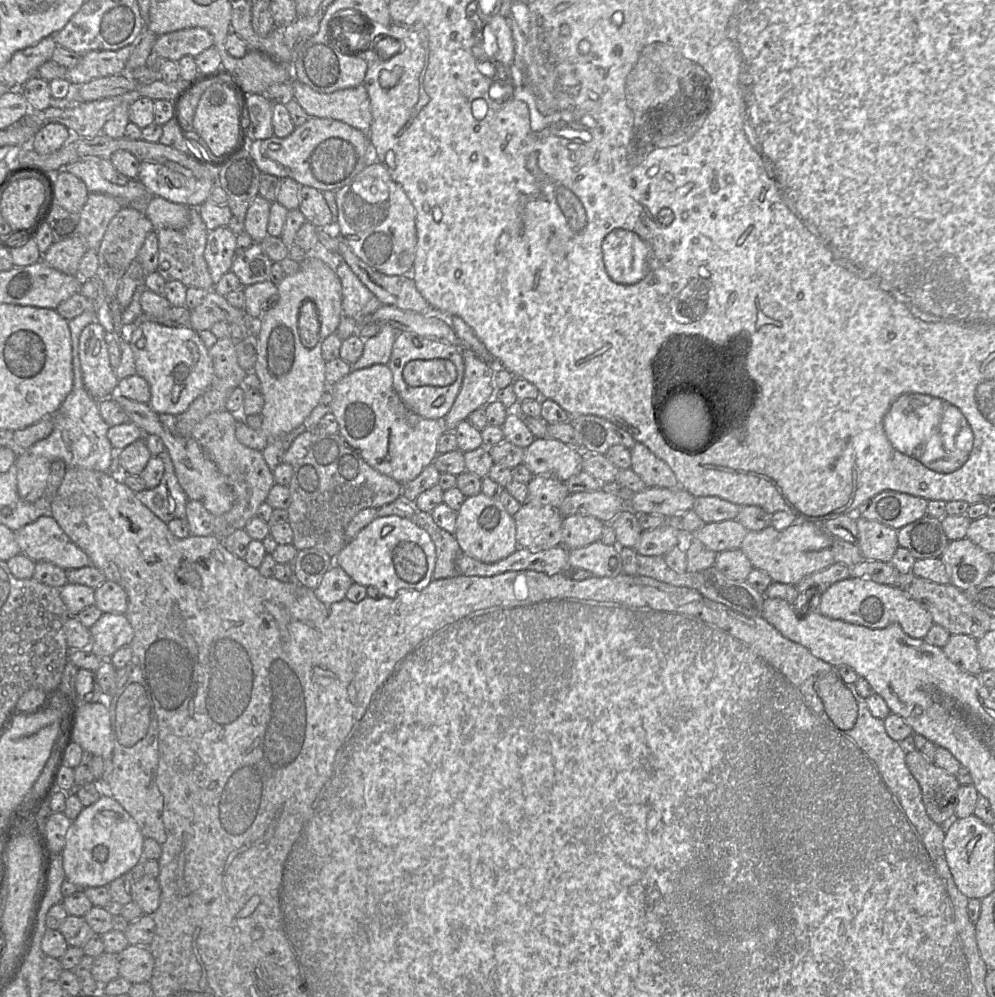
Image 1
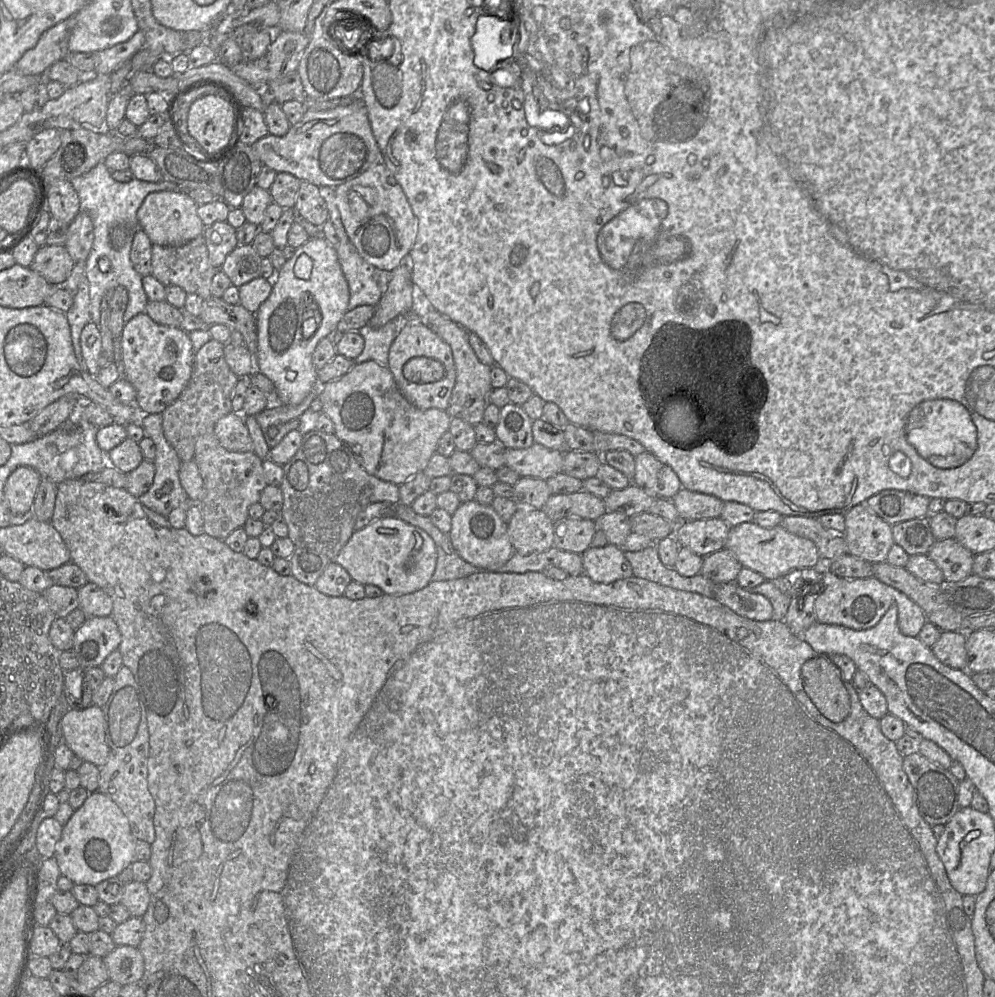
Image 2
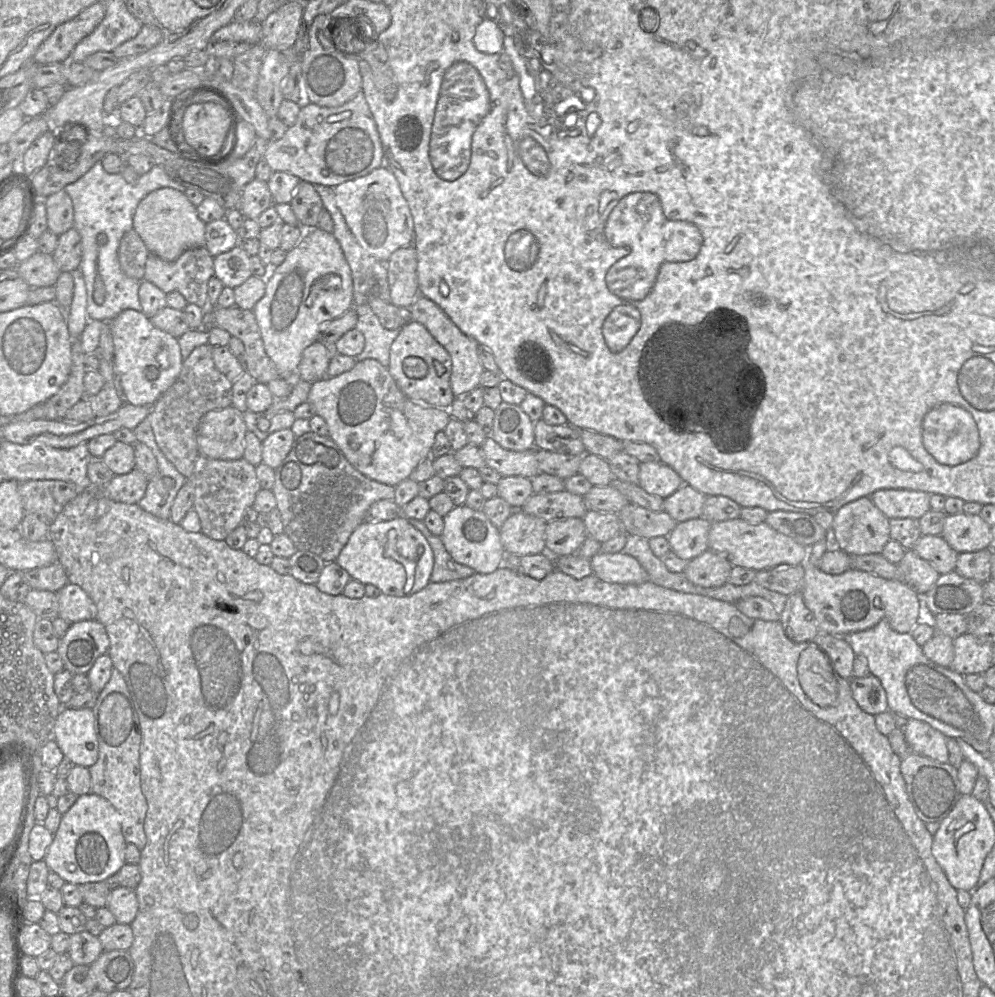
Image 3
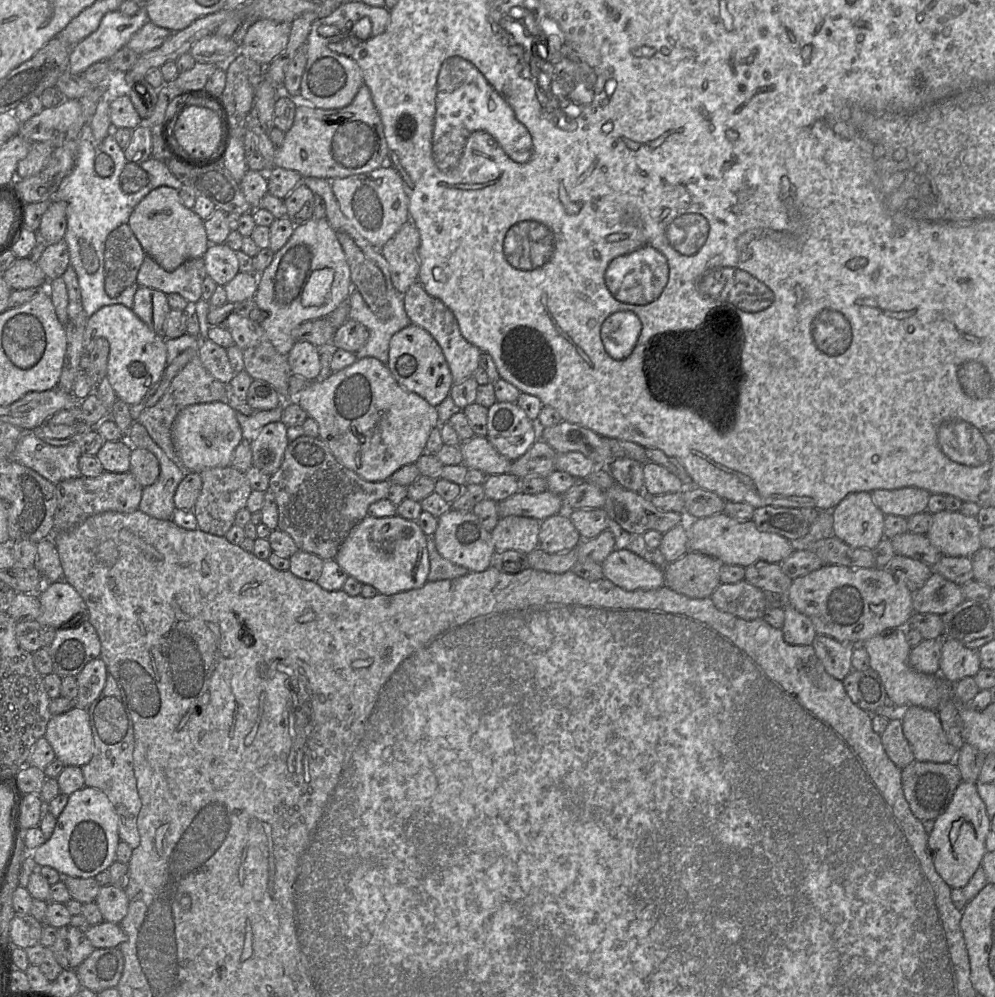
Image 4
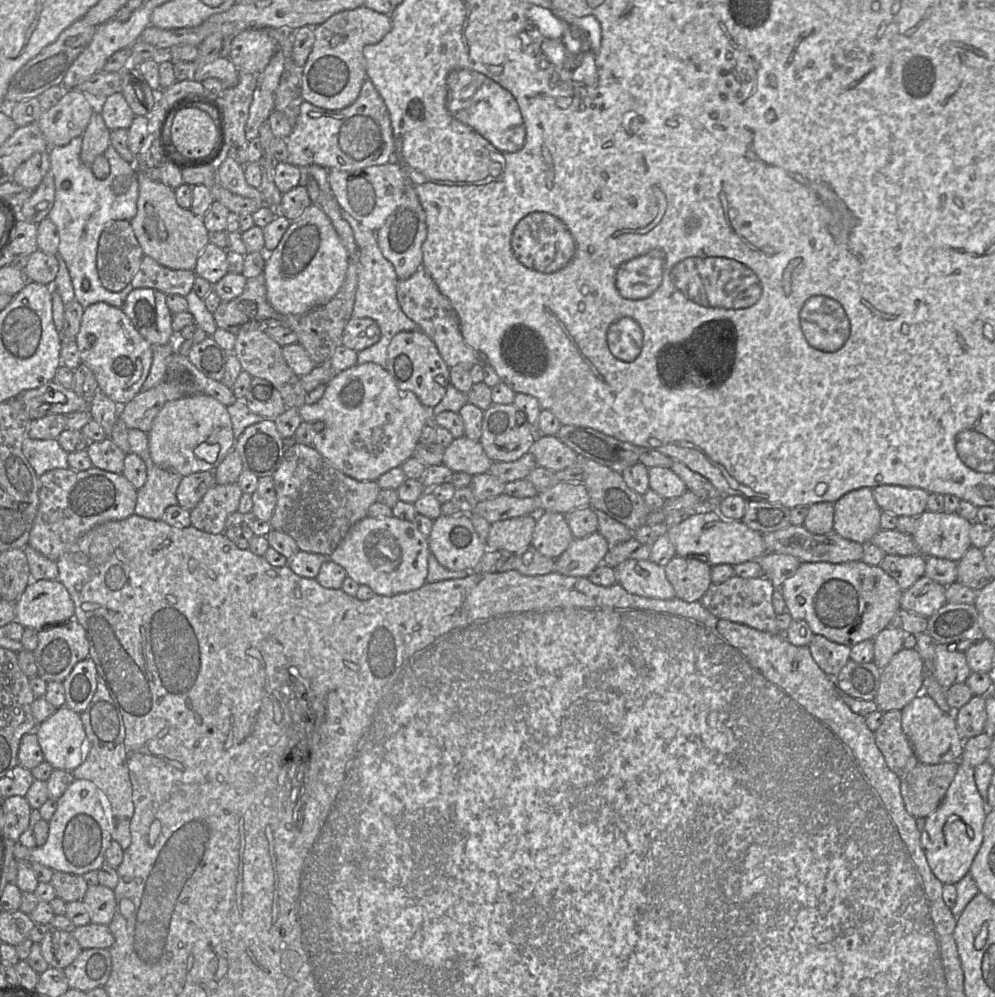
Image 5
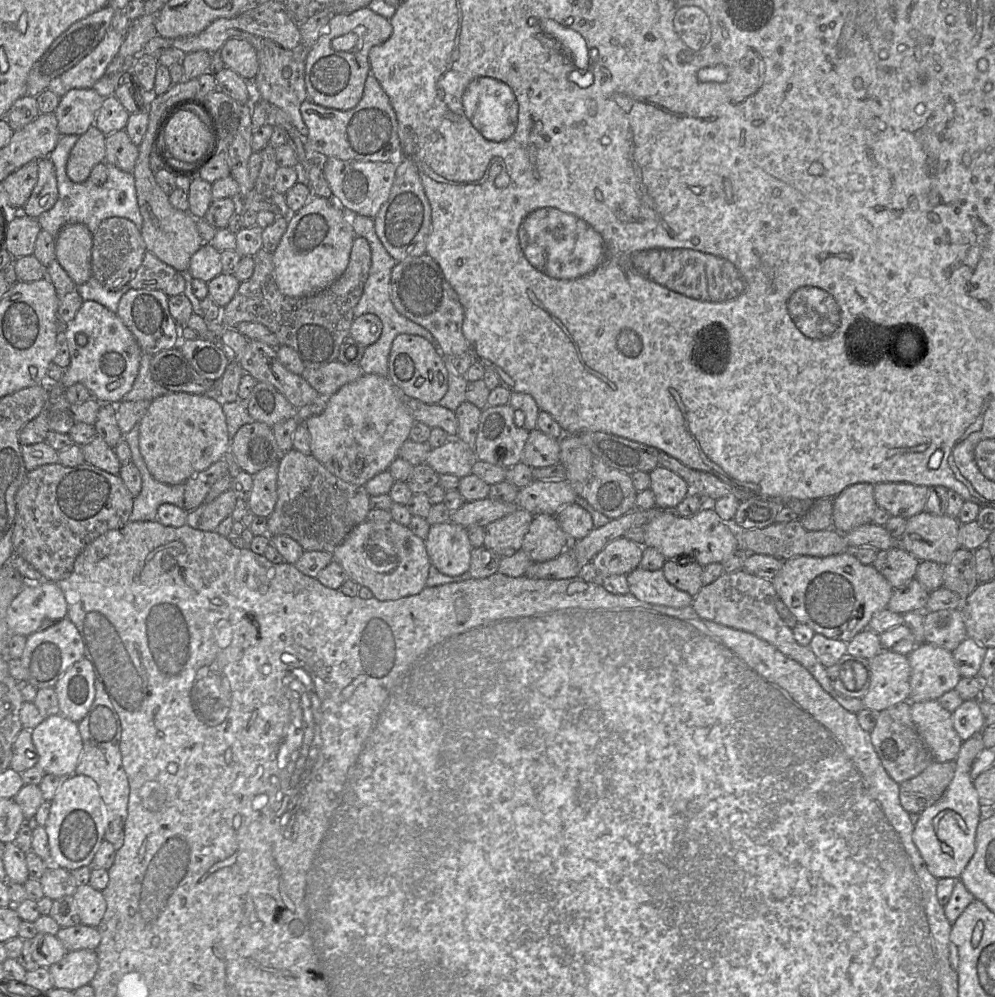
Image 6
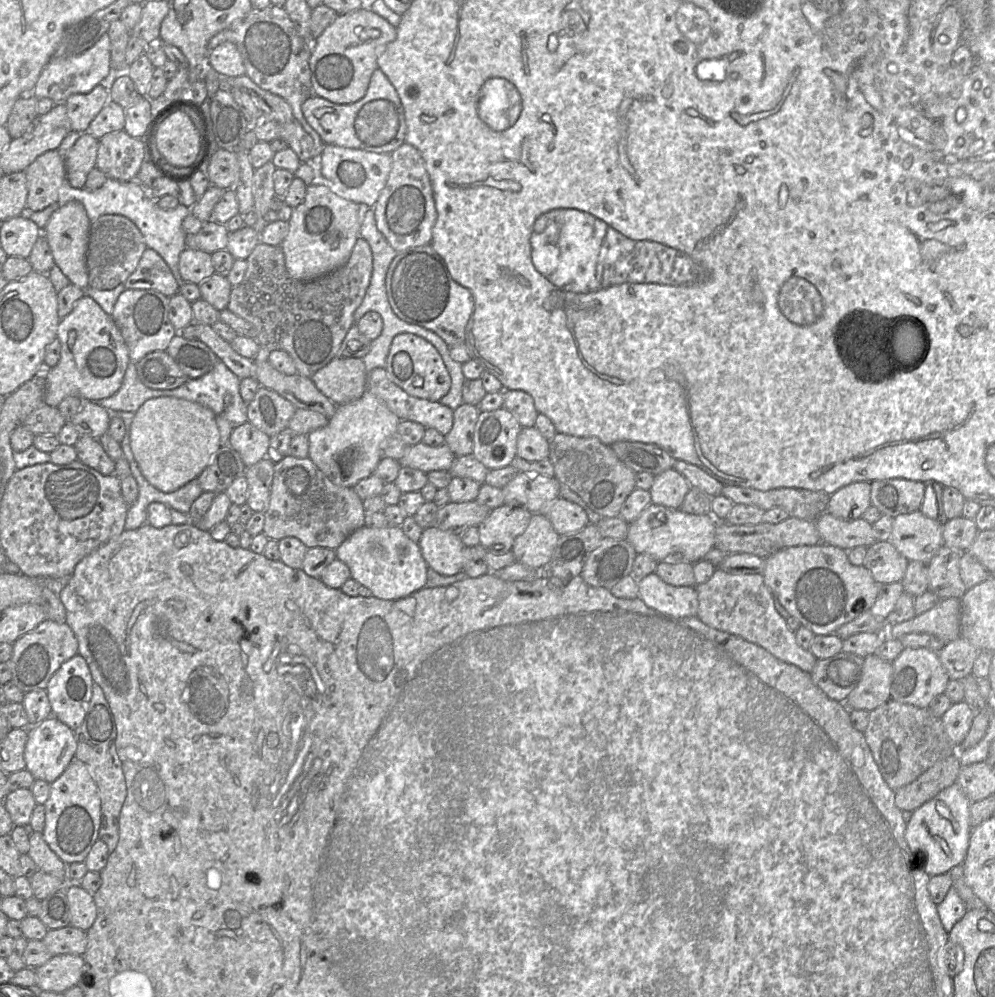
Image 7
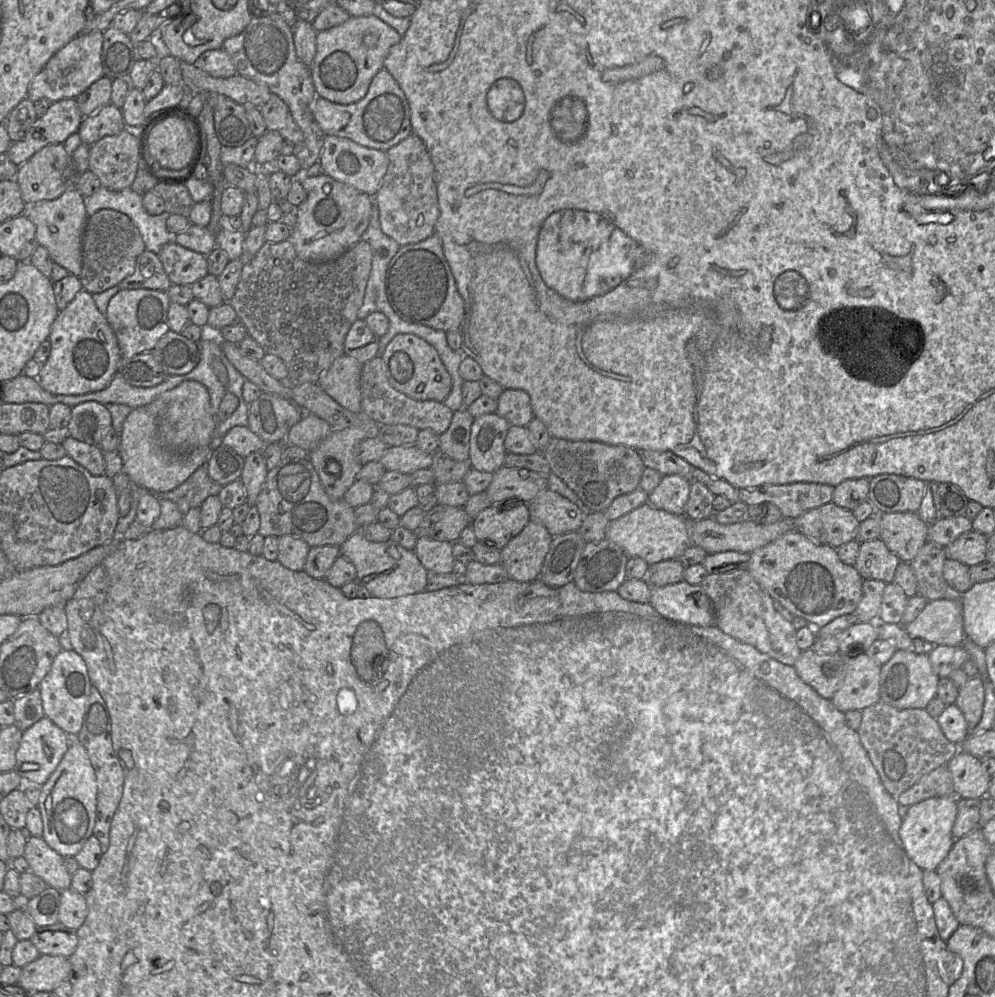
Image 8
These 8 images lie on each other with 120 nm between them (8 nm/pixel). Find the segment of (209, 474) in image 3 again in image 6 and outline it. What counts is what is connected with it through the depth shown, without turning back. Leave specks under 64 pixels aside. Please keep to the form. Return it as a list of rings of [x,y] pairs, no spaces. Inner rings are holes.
[[[232,490],[220,494],[210,503],[202,503],[187,513],[187,524],[194,529],[216,532],[218,525],[231,517],[238,497]]]

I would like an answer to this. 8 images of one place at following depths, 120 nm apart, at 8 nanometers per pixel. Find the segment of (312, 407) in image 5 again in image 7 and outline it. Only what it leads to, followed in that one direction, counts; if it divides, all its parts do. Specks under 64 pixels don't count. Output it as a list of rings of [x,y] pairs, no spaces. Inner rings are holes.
[[[369,390],[357,400],[337,405],[335,414],[328,424],[310,432],[308,457],[316,466],[335,484],[353,488],[360,480],[372,475],[383,458],[383,443],[391,436],[396,436],[400,419],[387,407],[387,405]]]

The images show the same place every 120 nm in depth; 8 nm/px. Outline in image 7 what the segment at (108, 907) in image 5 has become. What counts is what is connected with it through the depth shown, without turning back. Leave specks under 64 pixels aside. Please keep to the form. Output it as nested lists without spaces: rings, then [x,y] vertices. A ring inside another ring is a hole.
[[[76,883],[67,884],[66,896],[69,902],[70,926],[87,931],[97,918],[93,895]]]

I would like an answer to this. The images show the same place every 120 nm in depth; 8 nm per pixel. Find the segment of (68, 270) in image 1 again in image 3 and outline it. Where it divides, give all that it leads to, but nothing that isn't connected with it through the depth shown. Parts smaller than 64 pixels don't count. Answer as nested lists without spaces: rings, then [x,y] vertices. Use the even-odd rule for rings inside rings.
[[[39,251],[18,263],[16,270],[30,288],[55,286],[61,273],[52,255]]]

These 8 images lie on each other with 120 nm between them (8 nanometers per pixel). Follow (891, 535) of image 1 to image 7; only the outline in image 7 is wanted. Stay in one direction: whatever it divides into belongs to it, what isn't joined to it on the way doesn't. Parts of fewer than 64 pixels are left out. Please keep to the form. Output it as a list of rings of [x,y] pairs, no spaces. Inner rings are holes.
[[[869,481],[848,484],[830,495],[826,511],[843,520],[859,519],[871,505],[870,491]]]

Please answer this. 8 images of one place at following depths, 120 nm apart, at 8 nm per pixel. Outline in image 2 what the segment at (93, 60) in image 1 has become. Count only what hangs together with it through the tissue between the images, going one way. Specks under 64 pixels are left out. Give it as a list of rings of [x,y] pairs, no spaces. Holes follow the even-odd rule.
[[[139,30],[128,41],[97,52],[98,66],[95,72],[98,74],[111,74],[144,46],[145,36]]]

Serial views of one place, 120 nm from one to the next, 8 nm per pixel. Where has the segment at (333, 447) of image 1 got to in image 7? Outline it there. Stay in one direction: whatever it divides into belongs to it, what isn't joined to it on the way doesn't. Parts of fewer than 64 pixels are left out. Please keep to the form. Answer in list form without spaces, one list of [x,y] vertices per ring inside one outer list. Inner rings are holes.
[[[287,454],[274,465],[263,534],[279,541],[296,537],[306,547],[337,549],[353,532],[365,526],[363,500],[351,487],[332,482],[309,458]]]

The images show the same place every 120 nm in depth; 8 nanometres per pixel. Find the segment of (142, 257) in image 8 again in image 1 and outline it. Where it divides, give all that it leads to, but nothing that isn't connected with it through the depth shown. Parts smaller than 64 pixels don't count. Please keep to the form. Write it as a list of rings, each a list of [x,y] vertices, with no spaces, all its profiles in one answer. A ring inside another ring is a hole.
[[[198,208],[190,209],[189,222],[184,228],[157,230],[159,250],[157,272],[166,282],[180,281],[187,288],[199,288],[204,291],[214,289],[214,283],[204,258],[208,232]]]

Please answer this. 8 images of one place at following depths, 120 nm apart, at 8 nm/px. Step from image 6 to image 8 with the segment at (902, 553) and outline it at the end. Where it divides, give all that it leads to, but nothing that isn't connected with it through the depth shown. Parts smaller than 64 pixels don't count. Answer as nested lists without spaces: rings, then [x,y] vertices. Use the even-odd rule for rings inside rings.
[[[876,538],[859,544],[853,566],[863,579],[880,580],[887,584],[893,582],[899,563],[898,556],[880,538]]]

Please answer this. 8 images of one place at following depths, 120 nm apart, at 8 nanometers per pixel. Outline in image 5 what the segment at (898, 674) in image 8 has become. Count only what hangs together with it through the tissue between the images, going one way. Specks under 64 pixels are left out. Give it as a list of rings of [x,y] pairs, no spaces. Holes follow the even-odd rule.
[[[935,644],[934,650],[934,676],[937,682],[945,689],[964,683],[972,673],[964,652],[951,649],[943,644]]]

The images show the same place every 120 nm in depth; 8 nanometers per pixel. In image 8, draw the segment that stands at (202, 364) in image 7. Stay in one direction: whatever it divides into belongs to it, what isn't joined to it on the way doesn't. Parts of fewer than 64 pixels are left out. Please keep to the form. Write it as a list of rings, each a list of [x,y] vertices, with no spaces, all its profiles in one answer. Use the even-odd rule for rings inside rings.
[[[171,330],[159,339],[152,354],[166,376],[187,374],[200,360],[198,343]]]

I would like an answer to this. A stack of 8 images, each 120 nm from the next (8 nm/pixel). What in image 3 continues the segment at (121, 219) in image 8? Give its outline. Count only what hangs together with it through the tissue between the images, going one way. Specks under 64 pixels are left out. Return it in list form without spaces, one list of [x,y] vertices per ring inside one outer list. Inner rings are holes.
[[[131,229],[121,238],[118,246],[118,261],[121,270],[129,277],[144,280],[145,265],[150,252],[138,233]]]

